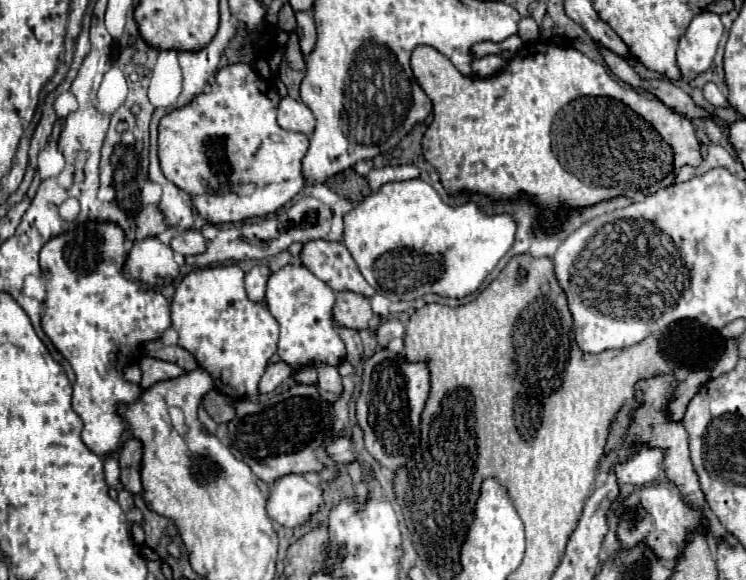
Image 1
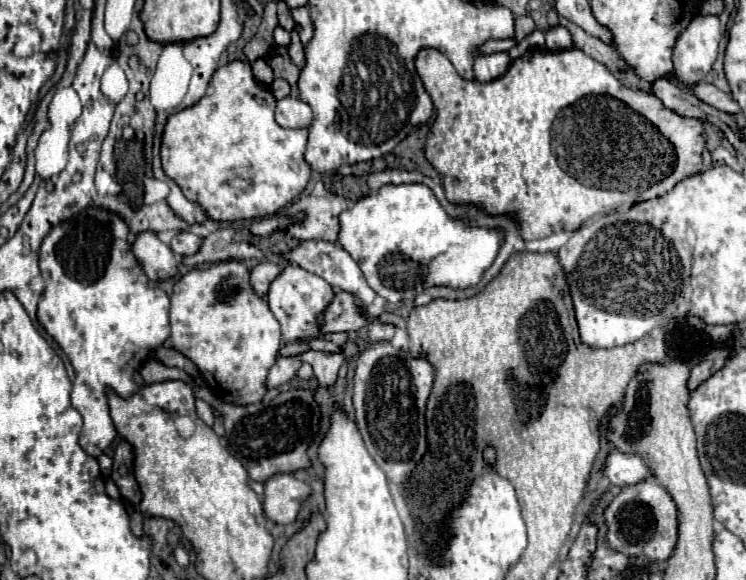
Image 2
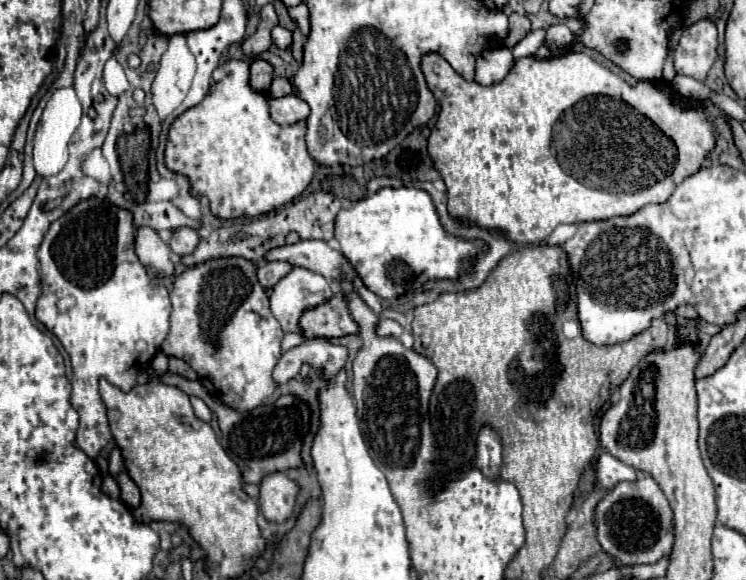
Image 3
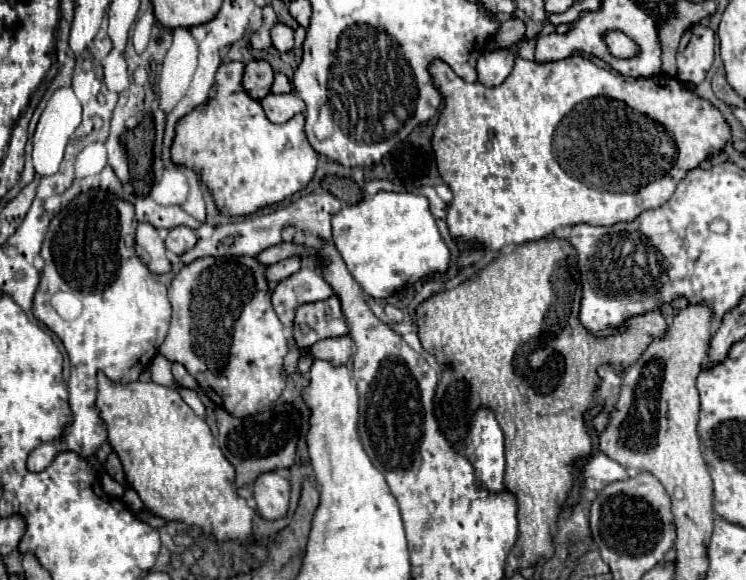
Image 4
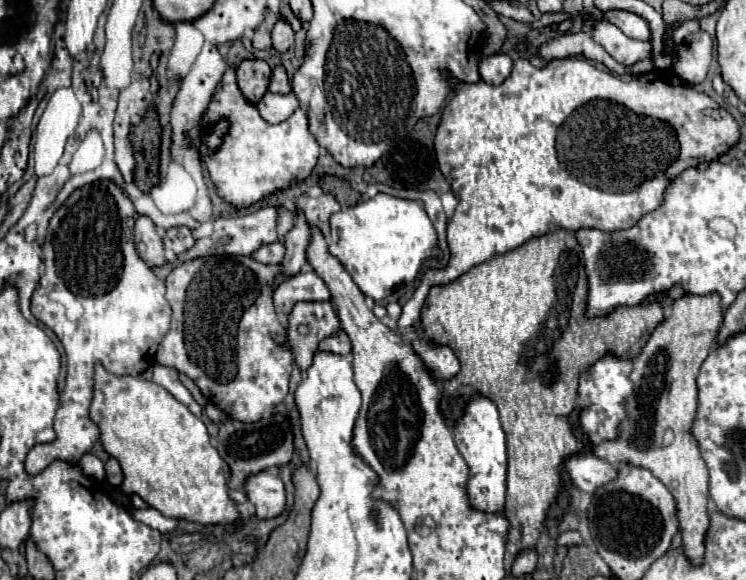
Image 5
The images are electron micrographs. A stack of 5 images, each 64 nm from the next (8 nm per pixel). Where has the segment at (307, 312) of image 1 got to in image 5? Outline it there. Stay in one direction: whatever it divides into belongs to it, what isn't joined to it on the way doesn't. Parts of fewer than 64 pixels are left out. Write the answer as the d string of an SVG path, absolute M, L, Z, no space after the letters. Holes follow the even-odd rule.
M314 270L298 272L290 276L288 280L280 282L278 288L274 290L274 308L282 322L290 314L292 306L300 300L306 300L306 302L328 302L330 300L330 292L324 280Z

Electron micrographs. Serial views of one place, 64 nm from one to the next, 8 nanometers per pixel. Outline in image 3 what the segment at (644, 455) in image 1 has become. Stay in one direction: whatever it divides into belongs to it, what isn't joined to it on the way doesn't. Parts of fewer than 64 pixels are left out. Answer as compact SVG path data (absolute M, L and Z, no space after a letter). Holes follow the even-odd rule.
M602 452L596 462L596 488L600 490L610 490L622 480L636 480L636 470L622 464L618 458L610 456L608 452Z

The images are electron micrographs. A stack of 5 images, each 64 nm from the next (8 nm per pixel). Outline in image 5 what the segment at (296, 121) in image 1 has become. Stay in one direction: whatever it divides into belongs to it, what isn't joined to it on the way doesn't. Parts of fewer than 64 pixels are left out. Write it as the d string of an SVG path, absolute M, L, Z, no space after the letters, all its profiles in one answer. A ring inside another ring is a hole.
M266 92L262 96L262 100L256 104L260 116L270 124L284 122L298 106L300 106L300 102L294 94L282 96L282 94L272 94L272 92Z

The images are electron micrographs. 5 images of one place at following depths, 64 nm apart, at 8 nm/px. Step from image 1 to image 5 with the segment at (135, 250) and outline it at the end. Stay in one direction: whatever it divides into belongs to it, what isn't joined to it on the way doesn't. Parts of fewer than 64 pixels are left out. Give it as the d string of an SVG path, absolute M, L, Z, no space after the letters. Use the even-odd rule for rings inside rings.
M136 216L134 220L134 244L140 258L148 264L162 266L166 264L162 238L156 234L156 226L148 216Z

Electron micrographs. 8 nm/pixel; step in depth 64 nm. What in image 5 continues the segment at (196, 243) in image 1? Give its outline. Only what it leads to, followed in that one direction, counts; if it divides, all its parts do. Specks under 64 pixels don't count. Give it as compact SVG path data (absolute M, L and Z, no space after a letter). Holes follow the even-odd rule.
M176 226L176 228L166 230L164 248L172 250L174 254L182 254L182 252L190 250L192 246L194 246L194 238L192 238L190 228L186 228L186 226Z

